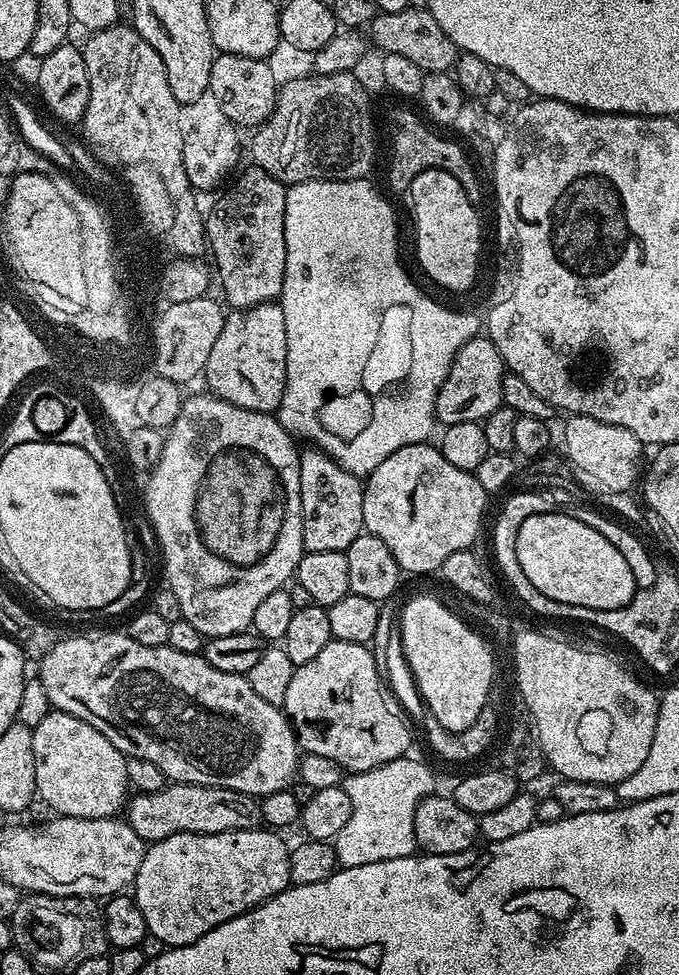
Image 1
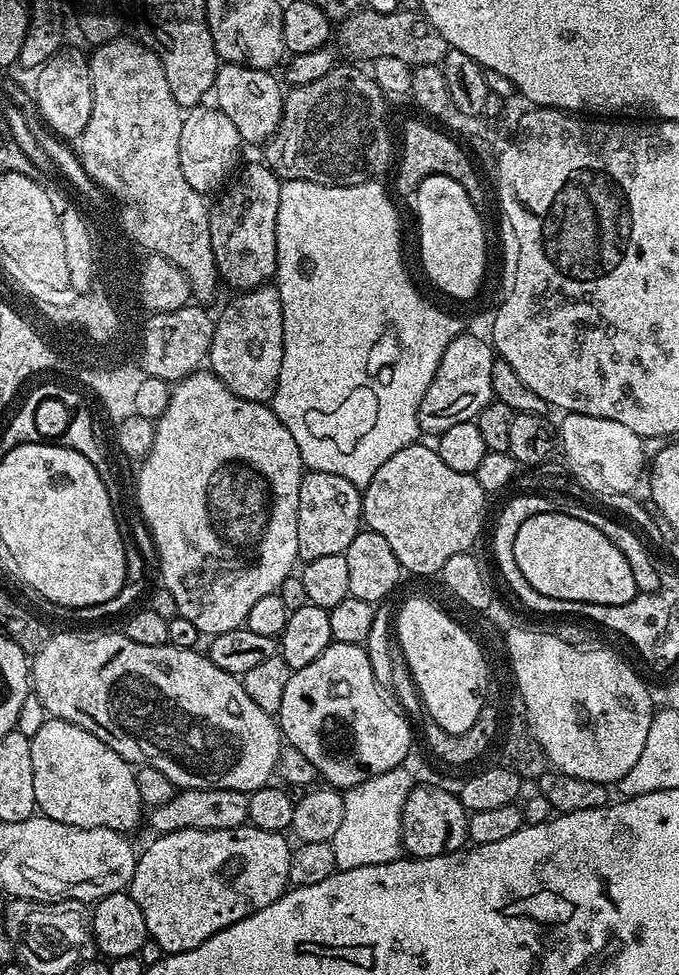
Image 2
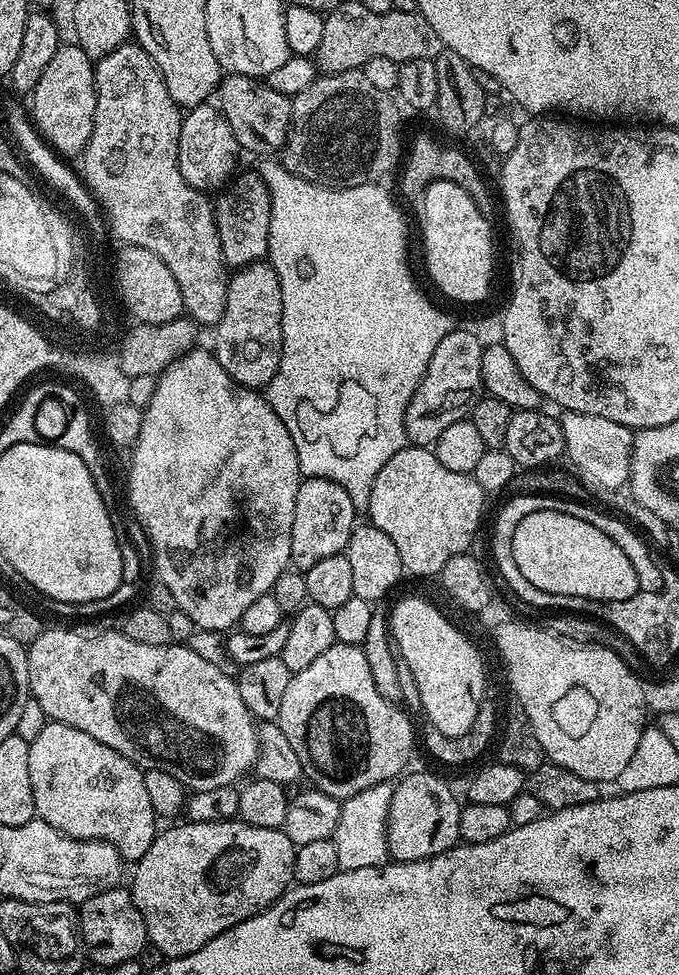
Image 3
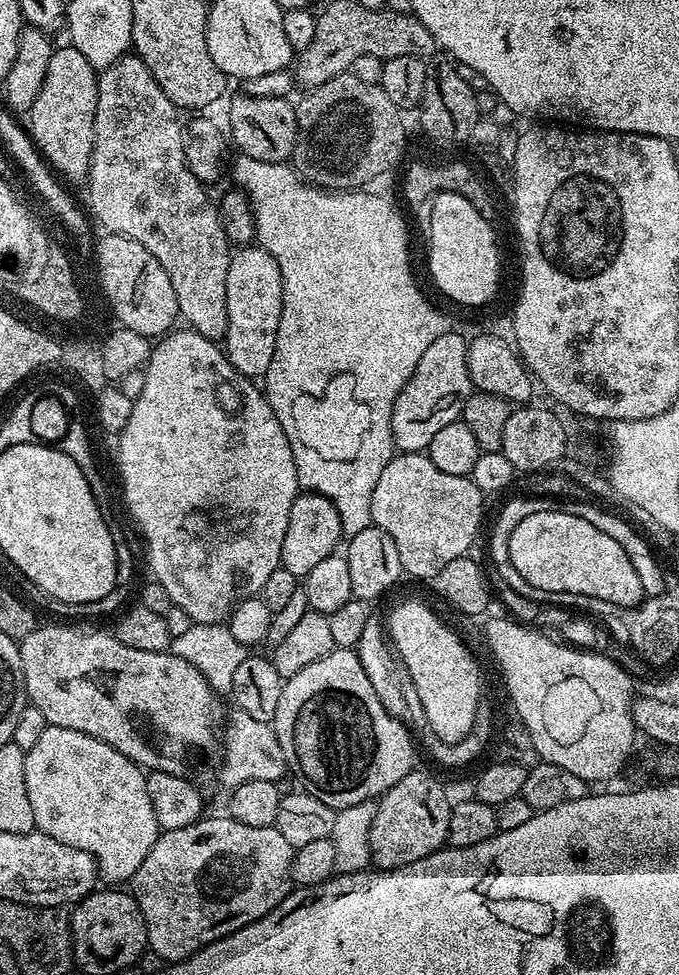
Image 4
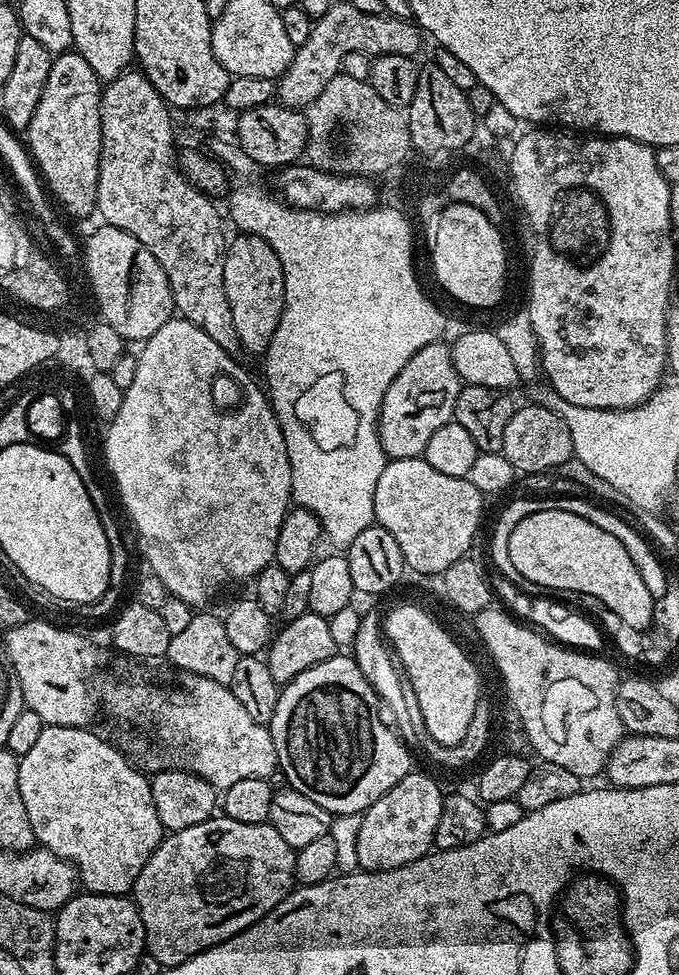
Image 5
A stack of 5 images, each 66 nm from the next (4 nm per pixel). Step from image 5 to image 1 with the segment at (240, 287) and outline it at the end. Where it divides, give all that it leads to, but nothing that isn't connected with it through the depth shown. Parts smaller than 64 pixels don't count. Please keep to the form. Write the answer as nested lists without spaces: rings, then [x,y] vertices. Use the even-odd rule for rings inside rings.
[[[279,303],[229,311],[222,334],[218,334],[210,358],[206,358],[202,380],[208,383],[211,395],[242,406],[242,410],[275,413],[286,390],[286,322]]]

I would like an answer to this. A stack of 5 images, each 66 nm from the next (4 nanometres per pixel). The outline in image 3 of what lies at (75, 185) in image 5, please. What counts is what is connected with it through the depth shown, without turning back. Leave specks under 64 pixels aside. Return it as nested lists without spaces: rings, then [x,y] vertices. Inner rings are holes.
[[[64,42],[54,58],[46,65],[42,78],[38,78],[38,86],[30,93],[30,119],[35,125],[41,139],[64,158],[79,157],[84,147],[90,142],[90,134],[94,130],[94,106],[96,105],[96,69],[93,57],[86,54],[75,42]]]

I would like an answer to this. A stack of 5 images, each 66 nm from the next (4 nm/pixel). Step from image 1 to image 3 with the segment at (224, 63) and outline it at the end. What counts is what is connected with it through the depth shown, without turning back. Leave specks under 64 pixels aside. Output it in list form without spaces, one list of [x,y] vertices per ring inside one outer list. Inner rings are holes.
[[[242,74],[225,75],[220,81],[219,96],[218,108],[245,153],[257,152],[260,158],[268,158],[279,153],[288,143],[292,126],[292,101],[289,97],[278,94],[278,90],[270,90],[263,83],[254,82],[251,76]]]

